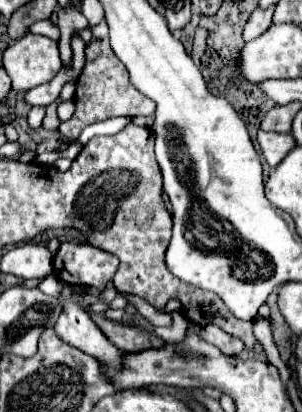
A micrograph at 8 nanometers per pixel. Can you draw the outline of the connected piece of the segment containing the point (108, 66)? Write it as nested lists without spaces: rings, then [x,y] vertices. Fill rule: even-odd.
[[[105,22],[91,28],[91,32],[93,32],[93,42],[91,46],[85,48],[87,64],[77,80],[79,88],[75,94],[75,113],[71,119],[59,126],[59,132],[71,140],[77,140],[85,126],[93,122],[101,122],[105,118],[103,114],[107,114],[107,118],[115,118],[115,116],[153,116],[155,112],[153,100],[149,100],[147,96],[141,96],[141,92],[137,92],[131,86],[127,68],[121,64],[121,60],[117,60],[117,56],[113,56],[113,50],[109,48]]]

